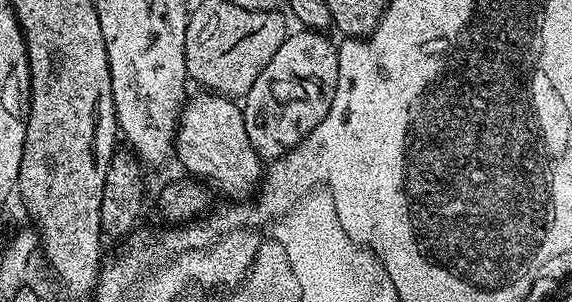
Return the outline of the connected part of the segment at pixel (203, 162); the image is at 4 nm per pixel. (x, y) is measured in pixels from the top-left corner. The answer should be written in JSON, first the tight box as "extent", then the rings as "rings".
{"extent":[174,91,262,199],"rings":[[[200,91],[180,110],[174,157],[180,160],[185,174],[232,197],[228,199],[251,198],[262,180],[262,158],[250,143],[250,135],[246,135],[244,110],[233,98],[219,93]]]}

